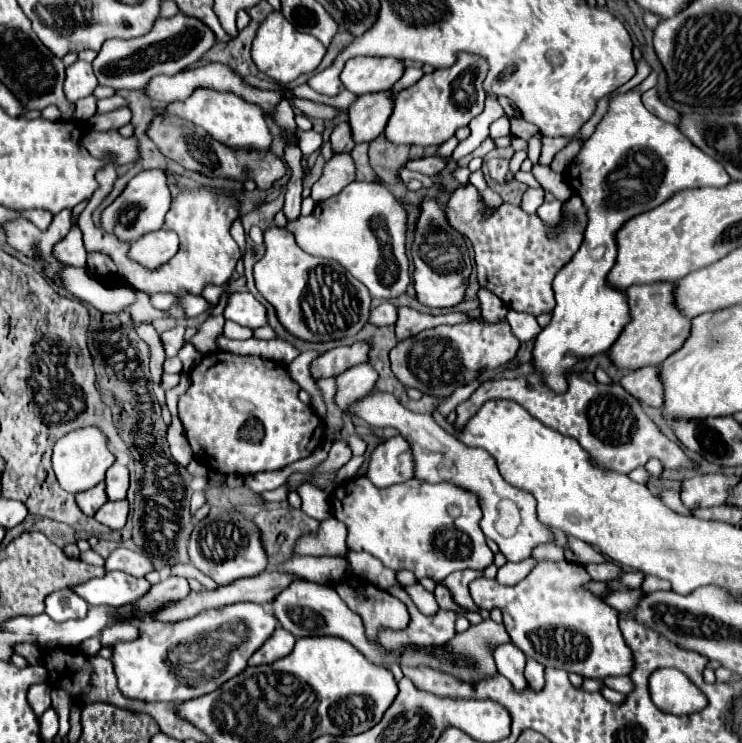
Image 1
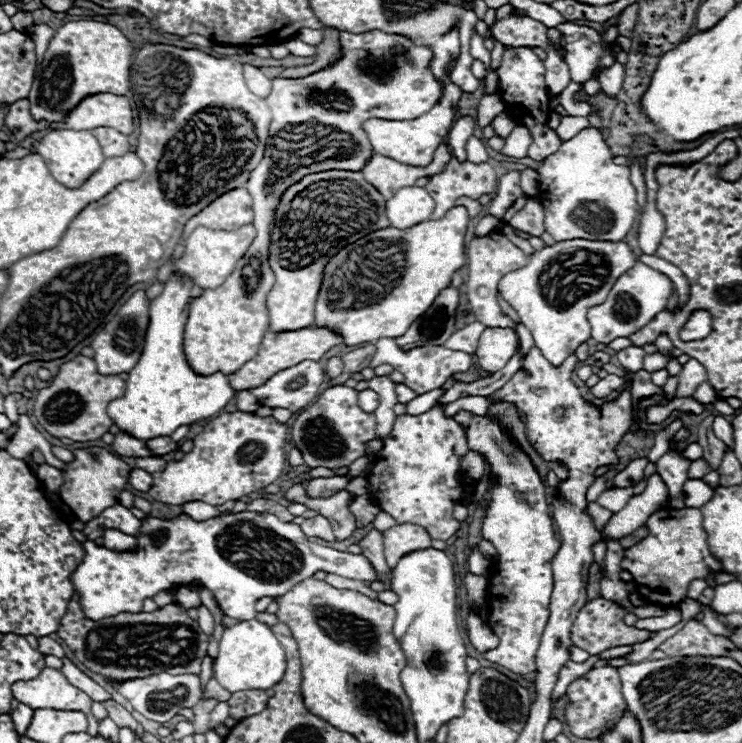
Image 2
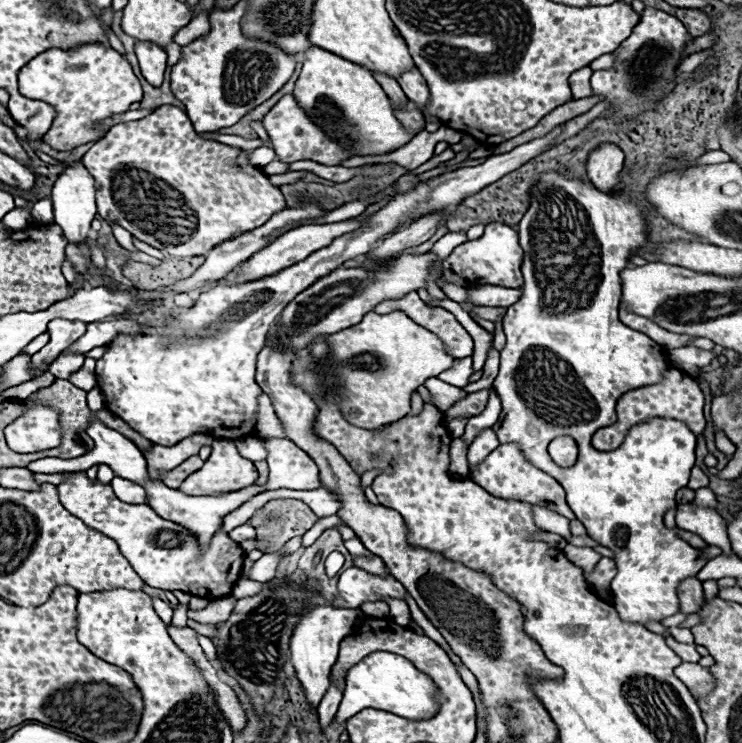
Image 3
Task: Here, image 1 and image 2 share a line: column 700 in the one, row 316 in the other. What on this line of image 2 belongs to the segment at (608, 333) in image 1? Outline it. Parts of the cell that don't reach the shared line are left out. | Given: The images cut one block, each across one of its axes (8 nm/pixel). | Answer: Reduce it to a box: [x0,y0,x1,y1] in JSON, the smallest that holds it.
[108,272,236,440]

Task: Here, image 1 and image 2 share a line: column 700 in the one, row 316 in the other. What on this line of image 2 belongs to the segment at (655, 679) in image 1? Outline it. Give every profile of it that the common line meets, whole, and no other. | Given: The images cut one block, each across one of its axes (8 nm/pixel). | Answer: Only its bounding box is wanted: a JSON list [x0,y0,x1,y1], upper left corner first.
[680,310,712,341]

